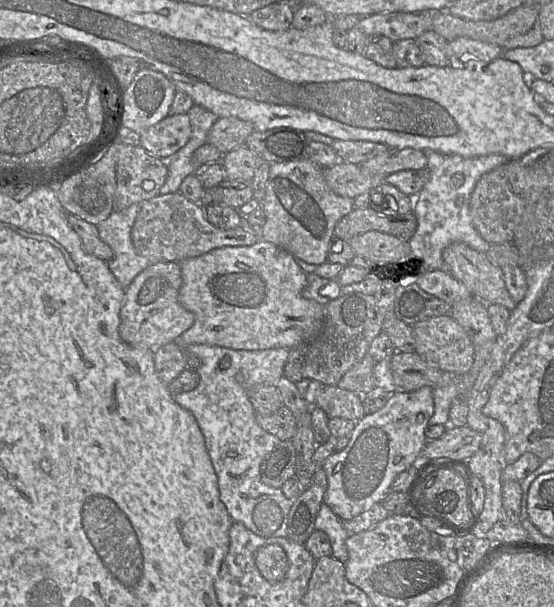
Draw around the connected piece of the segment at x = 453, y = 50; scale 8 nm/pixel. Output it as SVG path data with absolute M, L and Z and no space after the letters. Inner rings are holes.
M458 37L447 45L447 61L452 67L464 67L464 62L481 60L490 62L503 55L505 50L498 45L474 40L468 37Z

